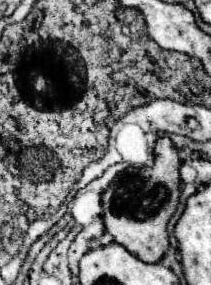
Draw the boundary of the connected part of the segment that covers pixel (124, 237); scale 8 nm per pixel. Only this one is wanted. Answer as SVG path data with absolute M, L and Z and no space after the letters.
M159 137L155 143L155 163L147 171L127 169L119 173L109 189L103 193L103 221L115 243L123 245L145 263L157 263L169 249L167 223L177 211L179 203L179 151L169 137Z

